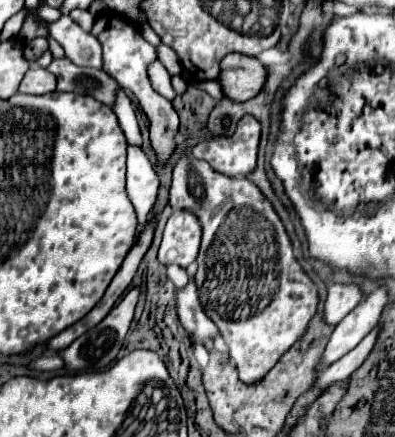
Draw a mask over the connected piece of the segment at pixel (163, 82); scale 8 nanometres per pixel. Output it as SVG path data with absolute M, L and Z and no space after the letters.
M154 61L154 63L150 65L148 73L150 73L150 83L154 85L154 89L156 89L162 97L174 99L176 93L174 93L172 85L170 85L170 75L168 75L166 67L164 67L160 61Z

